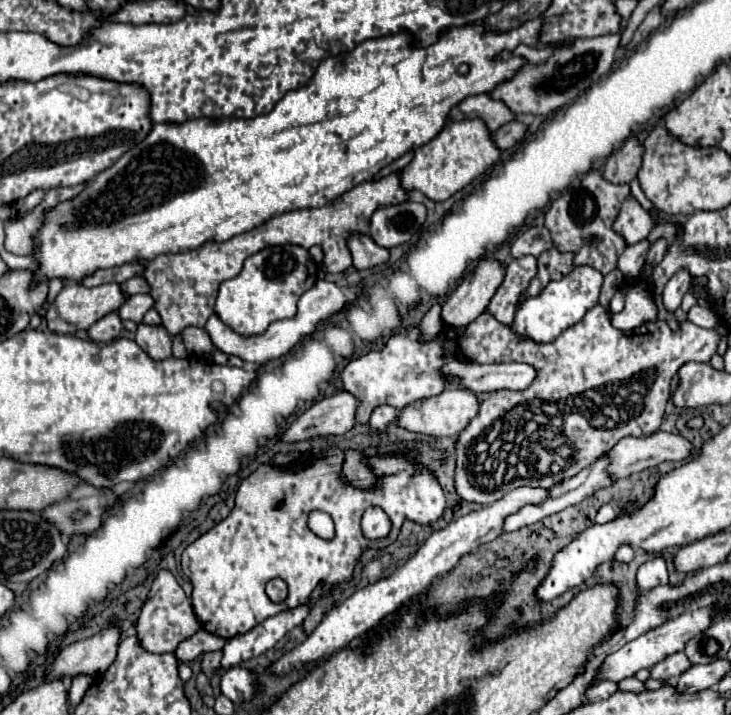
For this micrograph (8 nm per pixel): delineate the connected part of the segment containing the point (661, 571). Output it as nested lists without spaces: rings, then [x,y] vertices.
[[[656,556],[656,558],[650,558],[648,562],[644,562],[638,568],[636,580],[638,580],[638,588],[640,590],[650,590],[650,588],[660,586],[660,584],[670,584],[664,560],[660,556]]]

